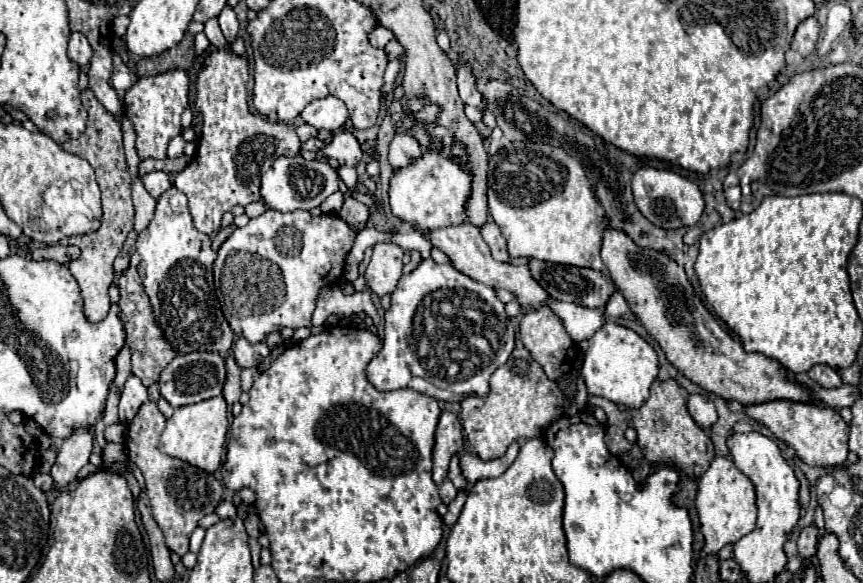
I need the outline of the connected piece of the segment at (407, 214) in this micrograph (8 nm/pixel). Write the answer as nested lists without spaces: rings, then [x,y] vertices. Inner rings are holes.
[[[430,123],[424,127],[432,139],[432,147],[426,155],[414,159],[408,167],[394,171],[390,179],[390,207],[392,213],[408,221],[414,229],[428,231],[446,225],[458,225],[466,221],[466,203],[472,193],[472,173],[468,167],[468,151],[454,133],[440,123]],[[452,157],[464,157],[464,163],[454,161]]]

